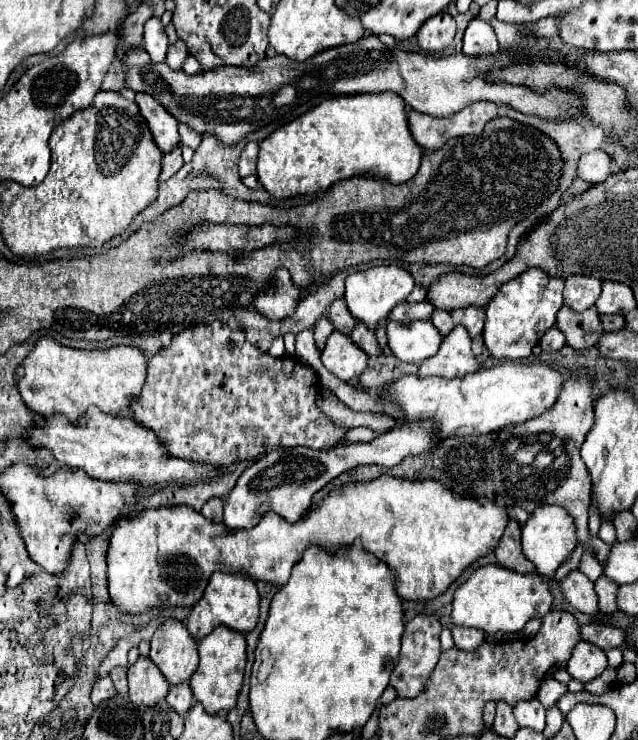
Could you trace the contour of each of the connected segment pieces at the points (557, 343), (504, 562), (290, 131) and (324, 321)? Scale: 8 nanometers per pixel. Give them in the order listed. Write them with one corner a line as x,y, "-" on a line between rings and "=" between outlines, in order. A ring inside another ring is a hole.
552,326
552,328
542,336
542,340
540,340
540,348
542,348
544,352
556,352
556,350
560,350
564,344
566,344
566,338
564,338
564,334
562,334
556,326
=
510,520
506,526
506,532
500,540
500,544
494,550
498,564
510,570
516,570
520,574
532,574
534,572
534,564
530,560
526,560
526,556
522,554
522,544
520,544
520,524
516,520
=
392,92
336,96
336,98
324,100
316,108
298,116
296,120
280,126
278,130
274,130
268,138
260,142
256,176
260,172
262,186
276,200
292,198
298,194
326,192
332,184
340,180
354,178
354,176
368,176
368,174
388,178
394,184
406,182
418,172
418,166
422,160
422,148
414,142
408,130
406,112
408,110
404,106
404,100
=
322,316
320,322
314,324
314,342
316,342
318,350
324,350
326,340
328,340
328,336
330,336
332,332
334,332
334,328
332,328
332,322
328,320
328,316

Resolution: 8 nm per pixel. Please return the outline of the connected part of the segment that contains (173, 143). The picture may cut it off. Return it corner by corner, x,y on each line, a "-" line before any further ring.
142,92
136,94
136,104
154,136
156,146
162,150
162,154
180,146
178,120
164,106
156,104
156,100
152,96
142,94

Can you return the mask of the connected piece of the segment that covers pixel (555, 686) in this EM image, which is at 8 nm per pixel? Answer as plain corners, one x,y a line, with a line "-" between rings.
546,676
544,680
542,680
542,684
540,684
540,690
538,690
538,698
540,698
540,702
548,708
548,706
554,706
556,702
558,702
558,698
560,698
560,694
566,694
568,692
568,688
564,686
564,684
560,684
558,680
554,680
552,676

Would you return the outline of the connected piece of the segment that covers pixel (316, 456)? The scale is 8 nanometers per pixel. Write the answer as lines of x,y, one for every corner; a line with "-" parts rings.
396,428
380,434
370,444
342,444
330,450
312,450
304,446
270,450
266,456
248,466
238,478
224,504
224,524
228,528
254,528
266,512
276,512
286,522
294,524
308,512
312,496
342,472
362,464
392,468
406,456
436,450
440,442
442,440
428,440
428,432
424,432
424,428

